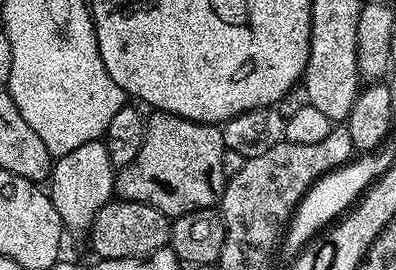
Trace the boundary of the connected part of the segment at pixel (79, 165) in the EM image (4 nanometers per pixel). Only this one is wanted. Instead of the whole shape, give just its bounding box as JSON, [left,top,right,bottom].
[49,139,117,232]

